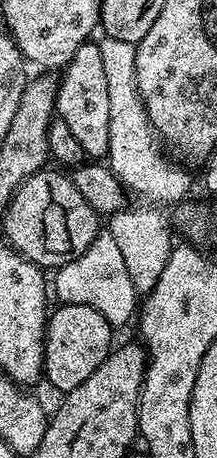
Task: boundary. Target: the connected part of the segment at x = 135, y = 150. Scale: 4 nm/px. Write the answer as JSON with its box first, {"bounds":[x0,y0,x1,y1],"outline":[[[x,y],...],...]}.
{"bounds":[98,36,191,203],"outline":[[[106,36],[100,37],[98,44],[109,87],[109,152],[106,165],[110,166],[132,195],[144,194],[155,202],[178,203],[183,200],[178,198],[190,192],[191,178],[174,157],[165,153],[145,112],[143,101],[139,99],[139,89],[135,87],[135,46],[125,40]]]}

